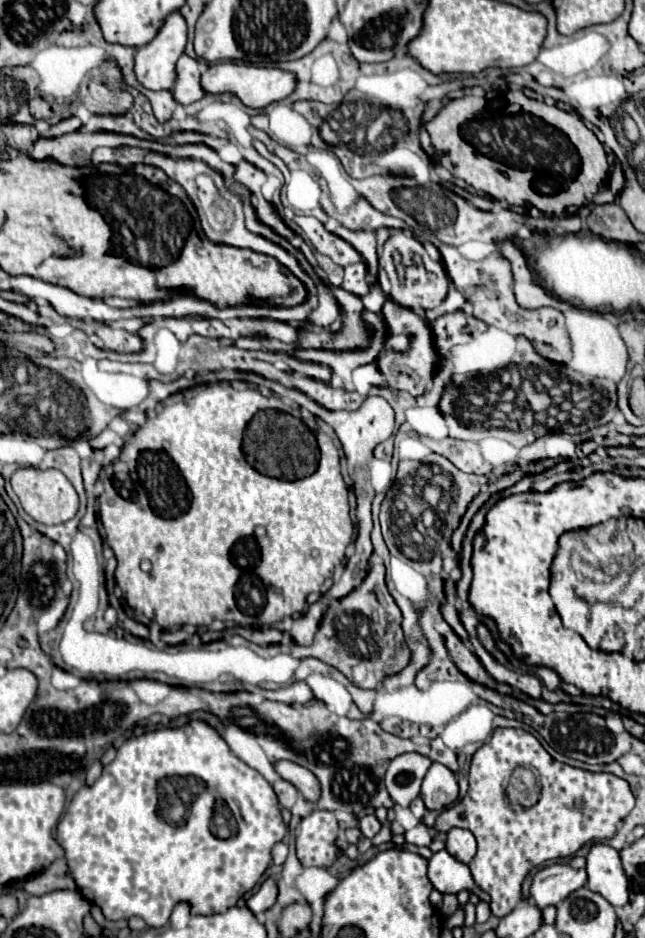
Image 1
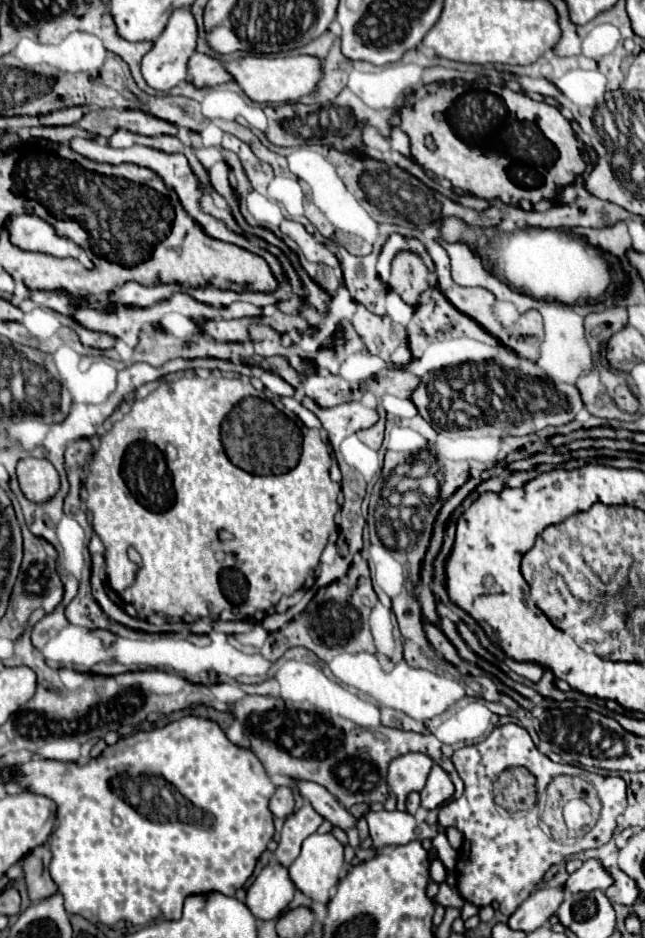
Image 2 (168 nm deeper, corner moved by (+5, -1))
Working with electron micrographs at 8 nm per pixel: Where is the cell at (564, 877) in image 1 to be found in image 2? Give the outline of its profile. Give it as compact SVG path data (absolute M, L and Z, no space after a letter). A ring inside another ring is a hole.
M589 859L583 863L581 869L571 873L563 885L565 893L581 893L601 889L605 891L611 885L611 877L603 871L603 865L597 859Z

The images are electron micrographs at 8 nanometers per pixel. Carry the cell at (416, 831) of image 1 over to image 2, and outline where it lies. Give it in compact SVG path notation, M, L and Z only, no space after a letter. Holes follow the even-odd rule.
M369 811L365 819L375 849L387 845L407 845L411 841L433 839L437 835L437 831L431 829L425 821L419 823L413 815L401 811Z

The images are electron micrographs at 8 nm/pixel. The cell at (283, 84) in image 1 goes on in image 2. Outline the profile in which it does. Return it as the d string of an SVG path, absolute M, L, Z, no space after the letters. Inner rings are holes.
M292 53L292 57L279 56L275 59L269 59L269 57L245 55L239 59L227 61L225 69L227 69L227 73L233 75L233 81L245 91L245 95L251 101L273 103L273 105L299 101L303 95L311 93L315 89L315 85L319 83L319 79L321 79L319 61L315 57L309 57L309 55L295 55L294 53Z

